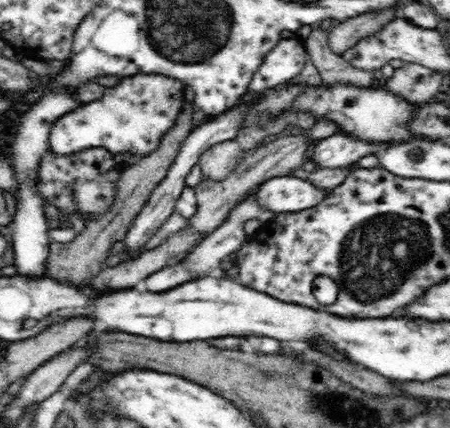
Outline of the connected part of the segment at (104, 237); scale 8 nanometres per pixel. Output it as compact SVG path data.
M185 101L179 116L175 118L174 128L167 134L163 134L157 150L143 156L142 159L139 158L135 163L121 168L120 177L116 180L115 202L106 213L103 213L94 222L86 222L83 231L70 244L59 244L59 242L53 240L53 244L51 244L53 254L57 254L57 252L59 254L57 254L57 260L51 258L46 263L46 276L81 288L81 286L88 286L92 279L101 272L101 269L104 268L103 262L108 257L111 246L125 238L134 218L149 201L152 190L166 177L170 165L181 148L181 144L183 144L187 135L195 130L192 117L195 110L193 102Z

